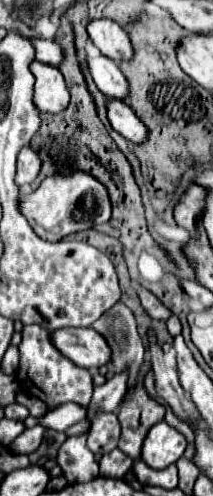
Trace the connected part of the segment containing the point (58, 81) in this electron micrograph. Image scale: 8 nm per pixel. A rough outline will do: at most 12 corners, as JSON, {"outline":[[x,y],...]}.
{"outline":[[33,61],[33,103],[39,111],[59,113],[69,91],[57,67]]}

